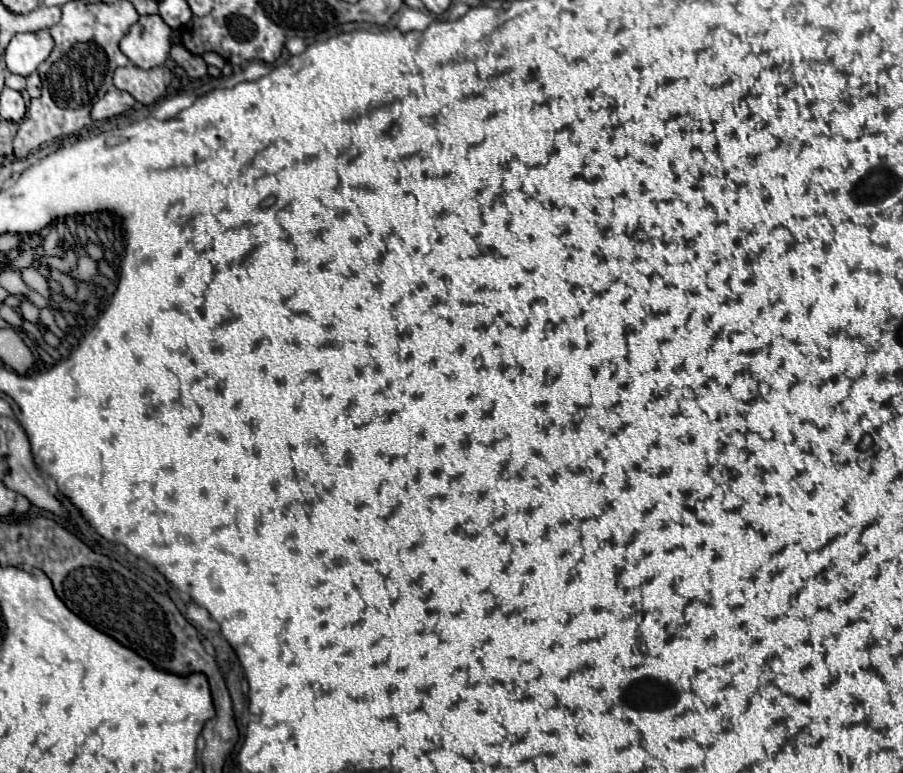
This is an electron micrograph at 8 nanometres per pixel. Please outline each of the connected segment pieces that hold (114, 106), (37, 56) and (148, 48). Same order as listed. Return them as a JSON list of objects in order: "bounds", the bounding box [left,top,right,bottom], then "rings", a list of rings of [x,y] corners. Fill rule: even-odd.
[{"bounds":[92,90,136,120],"rings":[[[110,90],[102,100],[98,100],[92,108],[92,120],[106,120],[112,116],[122,114],[124,110],[132,108],[136,104],[136,100],[128,94],[128,92],[120,92],[120,90]]]},{"bounds":[4,30,54,76],"rings":[[[48,30],[14,36],[4,54],[8,72],[30,76],[48,58],[48,54],[52,52],[52,46],[54,46],[54,40]]]},{"bounds":[122,16,174,68],"rings":[[[142,16],[136,24],[130,26],[128,34],[122,38],[122,52],[138,66],[138,68],[154,68],[168,60],[172,48],[174,30],[164,24],[164,20],[154,16]]]}]

